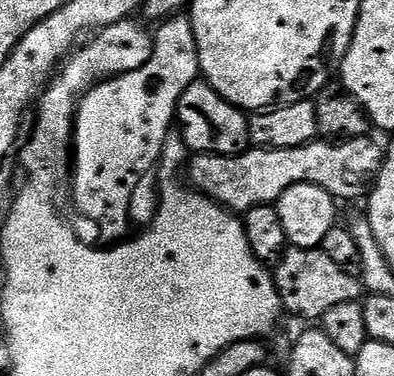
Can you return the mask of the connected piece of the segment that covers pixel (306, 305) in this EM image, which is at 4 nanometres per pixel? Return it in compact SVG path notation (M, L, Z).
M289 245L280 261L275 263L274 277L281 307L296 318L319 320L337 304L361 301L366 294L364 283L359 278L350 276L350 272L342 272L342 268L338 268L338 264L334 264L334 260L319 248L307 250Z

